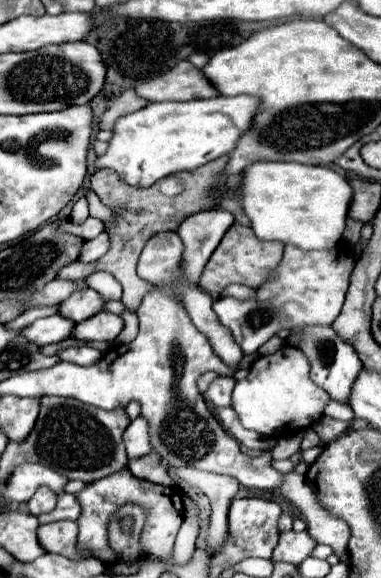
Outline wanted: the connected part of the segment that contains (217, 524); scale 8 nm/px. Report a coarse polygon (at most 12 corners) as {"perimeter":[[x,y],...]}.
{"perimeter":[[174,468],[211,500],[207,552],[227,536],[227,510],[239,490],[231,476]]}

